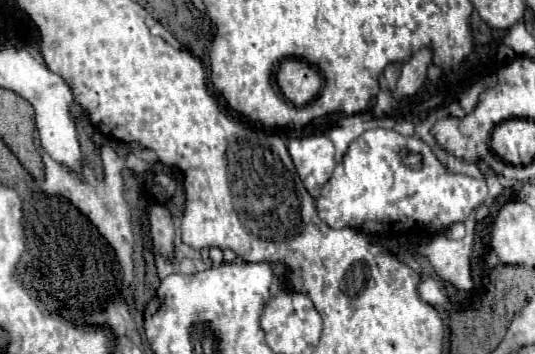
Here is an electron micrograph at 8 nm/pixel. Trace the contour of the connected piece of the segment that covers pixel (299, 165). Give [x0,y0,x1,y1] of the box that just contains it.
[287,134,335,198]

